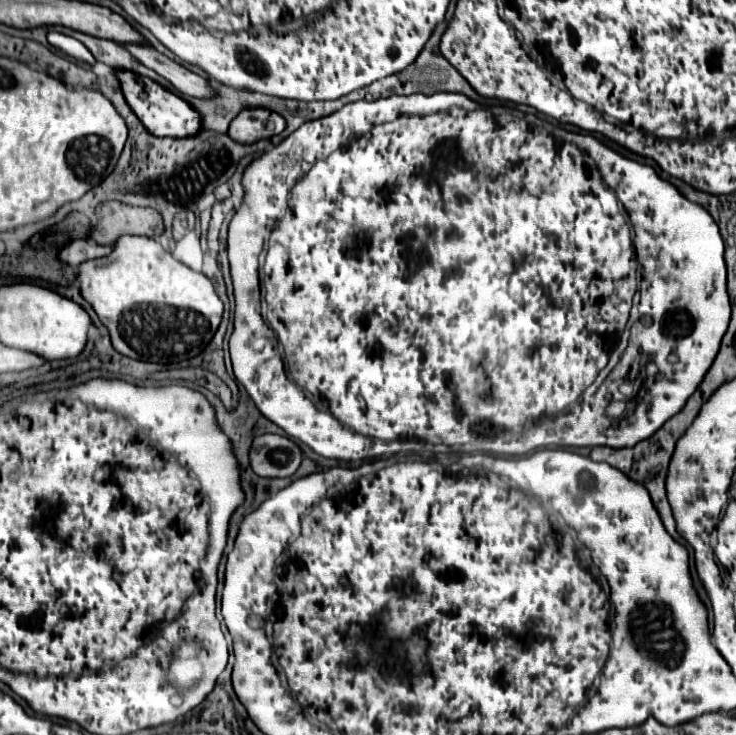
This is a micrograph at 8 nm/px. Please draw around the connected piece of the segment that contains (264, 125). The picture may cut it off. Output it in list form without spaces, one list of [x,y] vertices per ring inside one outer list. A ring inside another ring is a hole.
[[[243,109],[229,125],[229,137],[241,143],[269,139],[285,129],[285,119],[269,109]]]

